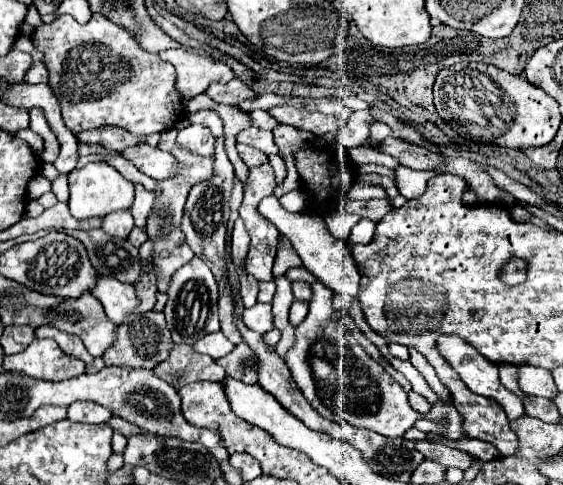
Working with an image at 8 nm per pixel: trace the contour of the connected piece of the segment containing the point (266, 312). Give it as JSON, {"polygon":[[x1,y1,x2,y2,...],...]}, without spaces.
{"polygon":[[255,303,243,311,243,323,257,333,267,333,273,329,273,313,269,303]]}

